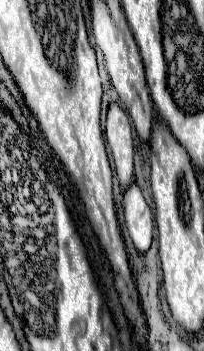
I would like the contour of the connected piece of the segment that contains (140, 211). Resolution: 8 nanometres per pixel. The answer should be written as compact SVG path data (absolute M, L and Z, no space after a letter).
M131 183L129 189L125 191L123 209L125 209L125 223L133 239L133 245L137 247L139 253L145 253L153 239L153 215L137 183Z

